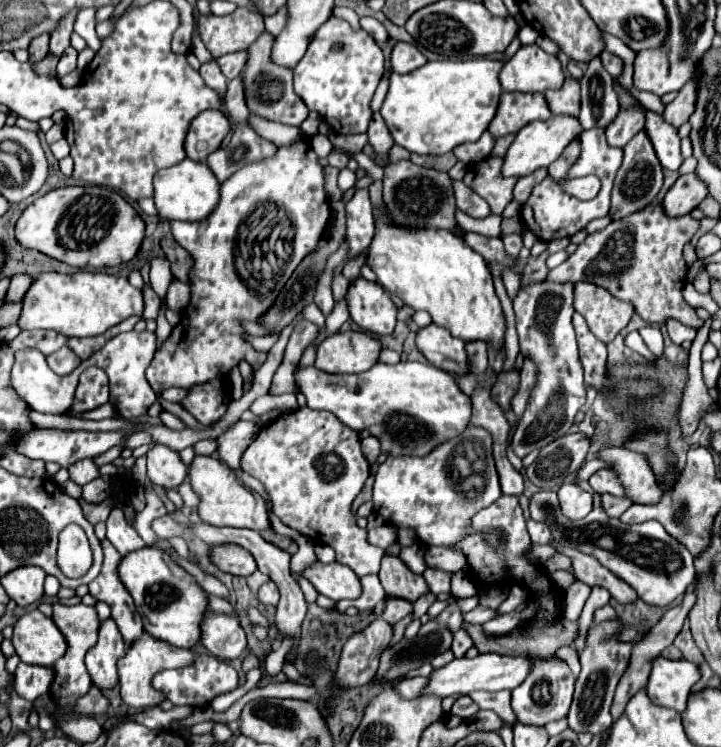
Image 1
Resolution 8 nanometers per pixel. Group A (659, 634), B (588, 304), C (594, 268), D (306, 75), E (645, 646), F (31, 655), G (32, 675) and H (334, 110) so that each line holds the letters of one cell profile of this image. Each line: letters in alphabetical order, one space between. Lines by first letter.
A E
B
C
D H
F
G

